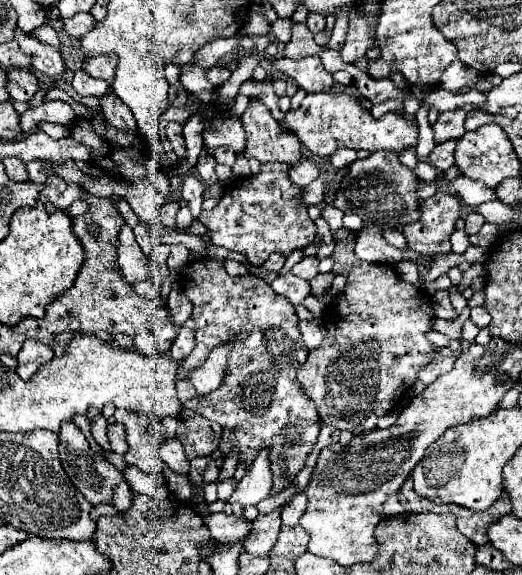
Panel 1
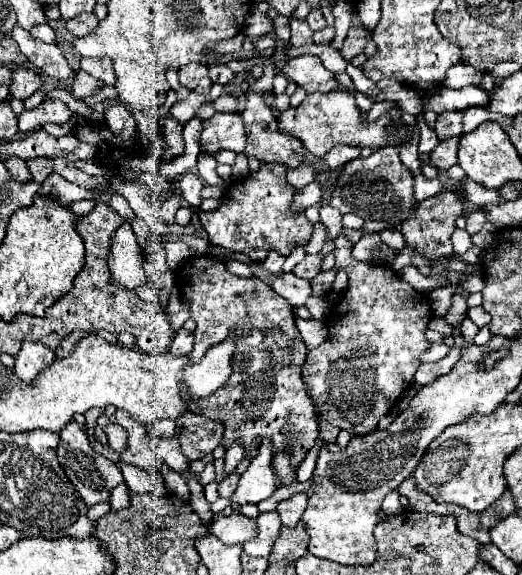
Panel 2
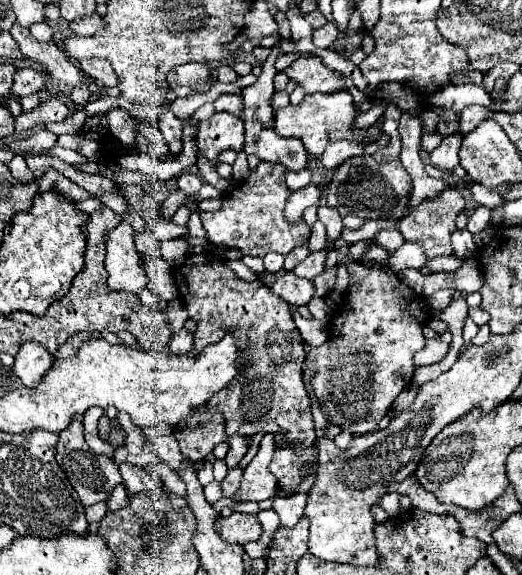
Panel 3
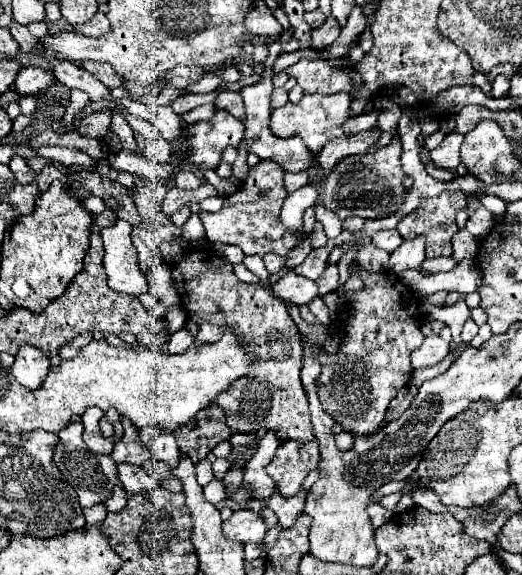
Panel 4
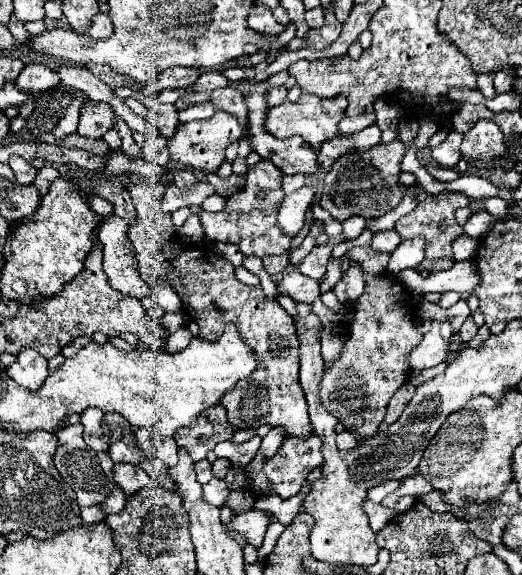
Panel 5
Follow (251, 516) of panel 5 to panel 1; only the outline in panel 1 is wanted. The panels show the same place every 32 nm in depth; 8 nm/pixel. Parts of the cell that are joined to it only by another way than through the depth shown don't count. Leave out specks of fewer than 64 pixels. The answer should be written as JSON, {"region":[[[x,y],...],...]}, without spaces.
{"region":[[[224,512],[212,514],[210,520],[206,520],[204,524],[210,528],[210,534],[214,536],[214,540],[222,544],[244,542],[252,530],[252,522],[246,520],[244,516],[234,516],[234,514],[226,516]]]}

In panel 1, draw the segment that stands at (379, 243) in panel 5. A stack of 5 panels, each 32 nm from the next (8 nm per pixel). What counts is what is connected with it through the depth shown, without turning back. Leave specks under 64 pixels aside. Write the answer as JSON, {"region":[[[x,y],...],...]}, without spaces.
{"region":[[[386,228],[386,230],[382,232],[382,236],[384,236],[384,240],[386,240],[388,244],[392,244],[392,246],[396,246],[396,248],[406,248],[406,238],[402,236],[400,230]]]}

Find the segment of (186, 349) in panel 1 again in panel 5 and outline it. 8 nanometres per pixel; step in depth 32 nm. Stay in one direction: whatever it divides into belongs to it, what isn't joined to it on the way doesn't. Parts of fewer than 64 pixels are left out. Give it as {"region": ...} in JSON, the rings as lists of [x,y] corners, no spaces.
{"region":[[[182,326],[180,330],[176,330],[174,334],[170,334],[170,336],[168,336],[168,342],[166,342],[166,352],[176,354],[176,352],[184,350],[184,348],[186,348],[186,344],[190,342],[190,338],[192,338],[190,330],[188,330],[186,326]]]}

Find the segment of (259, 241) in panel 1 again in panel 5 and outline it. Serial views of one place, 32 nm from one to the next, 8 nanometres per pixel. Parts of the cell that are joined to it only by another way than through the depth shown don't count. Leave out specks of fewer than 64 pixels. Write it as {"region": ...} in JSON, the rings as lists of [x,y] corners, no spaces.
{"region":[[[260,160],[256,166],[248,168],[246,186],[228,198],[226,208],[222,212],[200,214],[200,222],[204,226],[206,236],[212,242],[228,242],[238,246],[244,256],[264,258],[270,254],[286,254],[292,238],[284,236],[276,224],[278,208],[284,198],[280,182],[282,182],[282,172],[278,172],[278,168],[270,164],[270,160]]]}

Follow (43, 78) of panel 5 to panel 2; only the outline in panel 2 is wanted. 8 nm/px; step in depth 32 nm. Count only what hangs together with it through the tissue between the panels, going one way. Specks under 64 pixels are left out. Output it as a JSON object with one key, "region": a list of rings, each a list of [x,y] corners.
{"region":[[[16,68],[12,72],[12,84],[10,84],[10,96],[24,100],[38,92],[42,86],[42,78],[32,68]]]}

